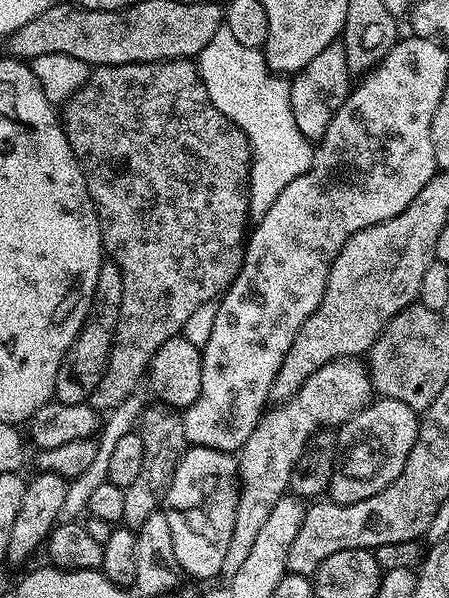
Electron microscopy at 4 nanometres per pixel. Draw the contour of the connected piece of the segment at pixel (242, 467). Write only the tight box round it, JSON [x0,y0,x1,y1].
[221,357,374,576]

